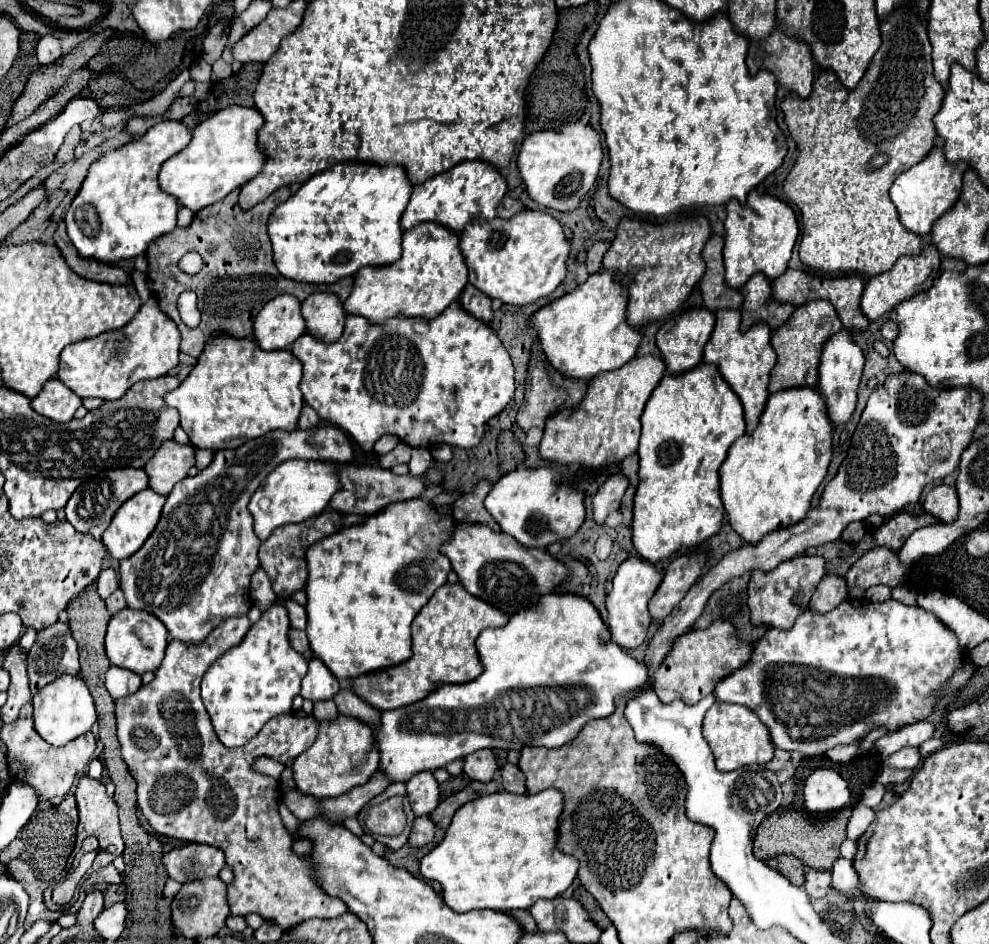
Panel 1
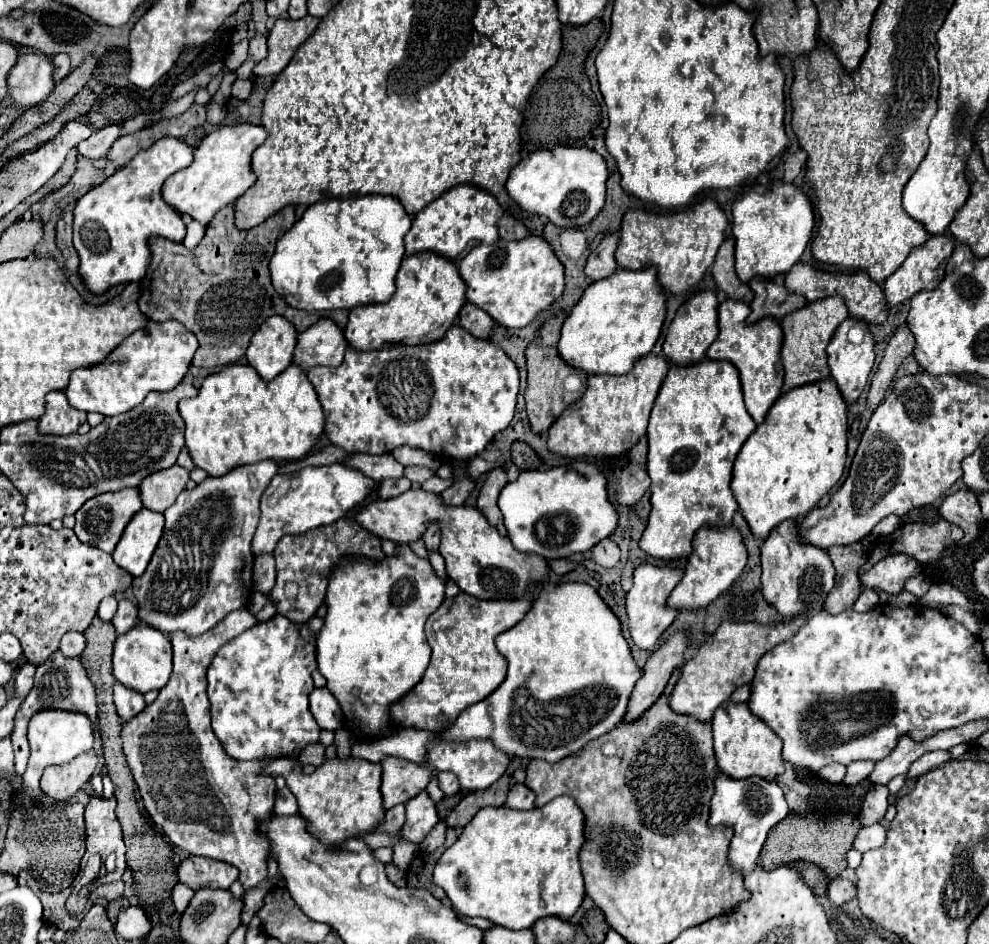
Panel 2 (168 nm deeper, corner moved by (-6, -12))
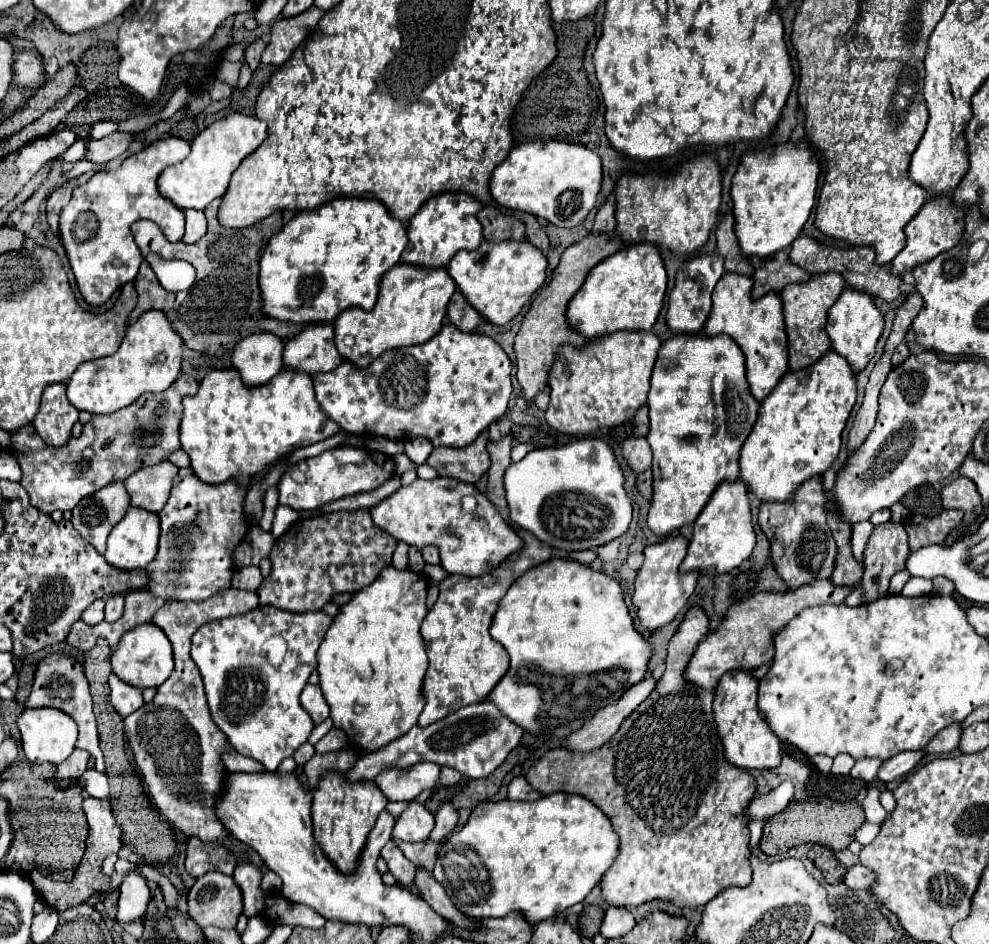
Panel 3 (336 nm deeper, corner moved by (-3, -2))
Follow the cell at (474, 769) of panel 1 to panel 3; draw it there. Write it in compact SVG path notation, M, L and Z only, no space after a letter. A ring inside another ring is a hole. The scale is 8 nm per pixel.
M484 700L472 706L464 706L426 728L414 726L408 734L400 736L388 746L360 756L358 762L348 770L348 776L352 776L352 780L374 780L382 770L408 768L428 760L438 766L450 766L466 778L486 778L518 746L522 734L524 730L520 726L512 724L508 718L504 718L504 714L500 714L496 708L492 708L492 704Z

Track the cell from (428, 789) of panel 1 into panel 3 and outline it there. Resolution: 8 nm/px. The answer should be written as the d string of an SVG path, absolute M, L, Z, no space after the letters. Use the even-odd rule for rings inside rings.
M410 800L406 810L396 818L392 838L404 842L424 842L434 828L434 814L424 804Z

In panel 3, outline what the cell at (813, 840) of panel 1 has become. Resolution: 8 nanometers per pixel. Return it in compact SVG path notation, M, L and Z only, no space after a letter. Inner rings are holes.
M818 800L818 802L808 802L812 808L810 810L792 810L794 804L784 808L784 812L778 812L772 820L766 820L764 824L764 836L760 840L760 850L766 856L778 856L784 854L786 850L798 846L798 844L822 844L830 848L832 852L840 852L848 848L848 844L854 840L856 828L864 822L864 810L858 800L850 802L836 802L836 800Z

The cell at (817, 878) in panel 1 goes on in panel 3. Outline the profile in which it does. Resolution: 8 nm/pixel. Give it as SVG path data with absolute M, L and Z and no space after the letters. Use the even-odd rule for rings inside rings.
M856 864L856 866L846 870L846 874L842 878L842 884L846 884L852 890L860 890L860 888L870 888L872 880L874 880L874 872L870 872L862 864Z

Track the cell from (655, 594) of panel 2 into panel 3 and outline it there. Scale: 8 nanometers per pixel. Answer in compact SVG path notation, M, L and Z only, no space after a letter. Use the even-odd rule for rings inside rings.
M666 538L660 544L652 544L644 550L644 564L638 570L634 582L632 604L636 608L636 618L644 630L656 630L674 620L674 616L686 606L686 600L692 596L698 580L698 572L678 572L686 556L688 540L686 538Z

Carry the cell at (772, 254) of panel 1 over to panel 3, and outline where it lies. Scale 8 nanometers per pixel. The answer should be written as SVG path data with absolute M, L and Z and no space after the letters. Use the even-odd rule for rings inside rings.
M806 140L742 156L730 194L736 218L734 232L744 256L768 258L788 248L800 236L816 202L818 174L820 166Z

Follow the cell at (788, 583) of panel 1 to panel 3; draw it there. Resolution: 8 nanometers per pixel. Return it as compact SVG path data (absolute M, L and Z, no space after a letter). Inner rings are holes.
M822 478L804 484L788 504L762 504L758 524L770 540L770 562L790 590L832 576L838 552L826 524L826 492L822 490Z

